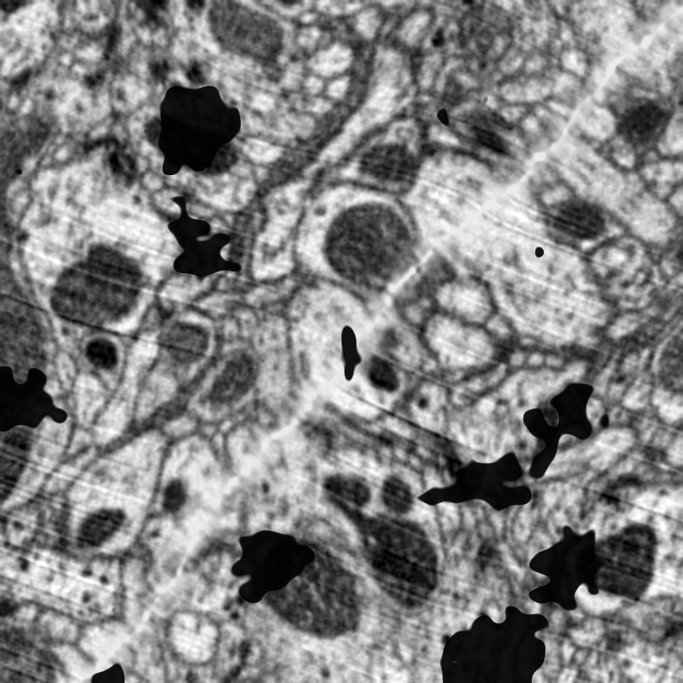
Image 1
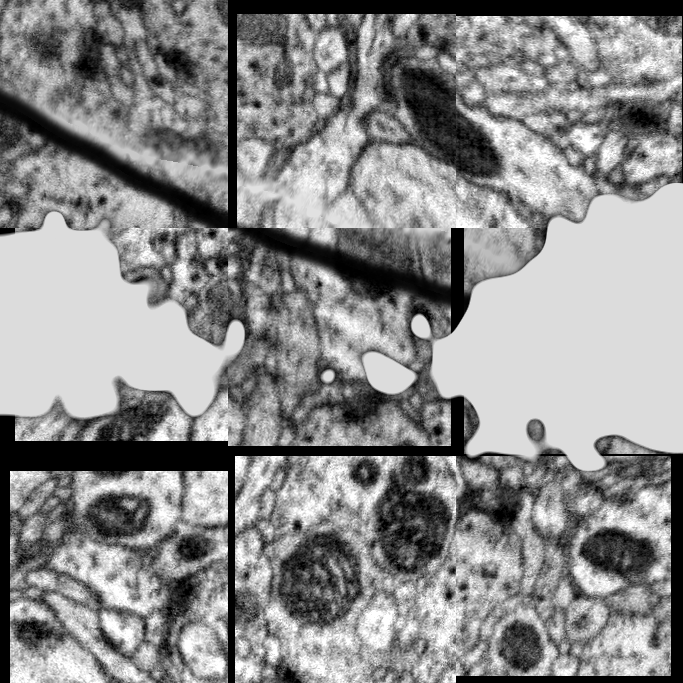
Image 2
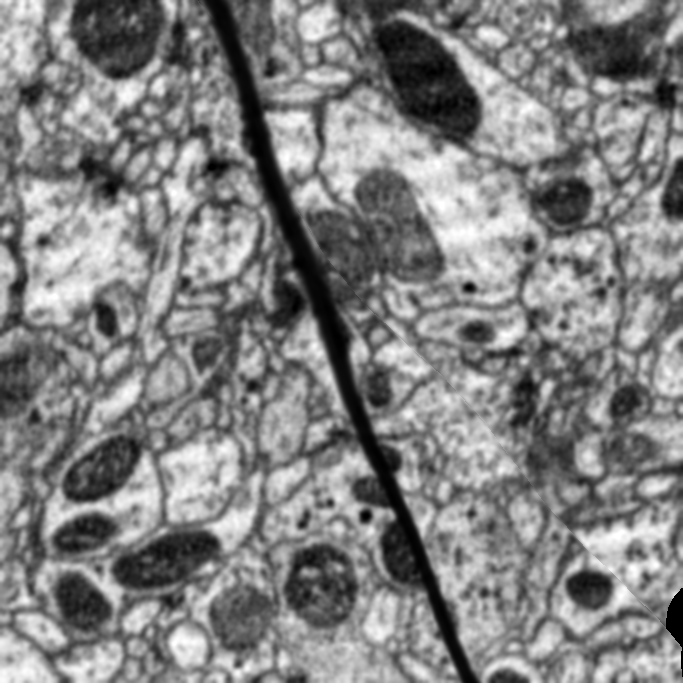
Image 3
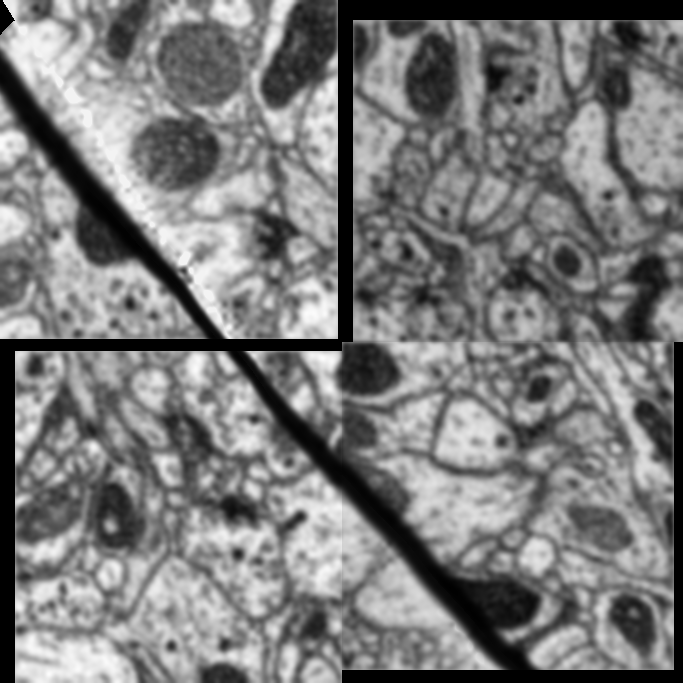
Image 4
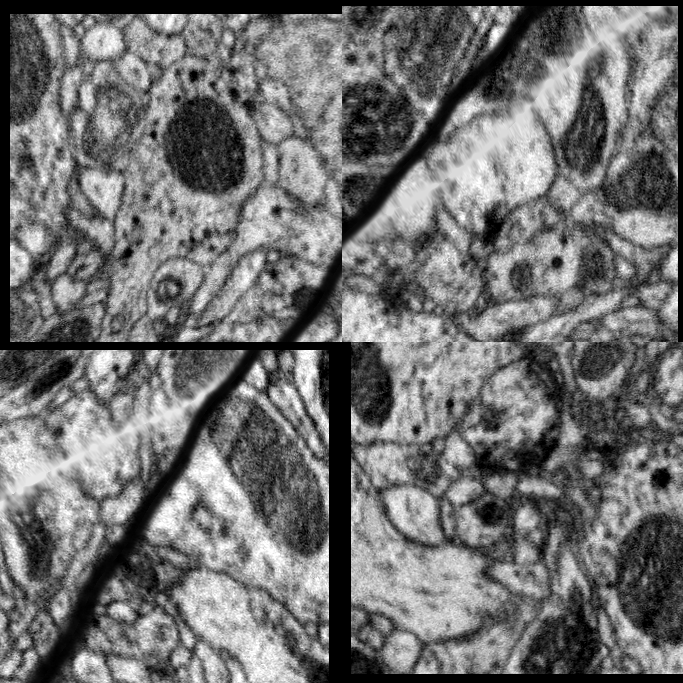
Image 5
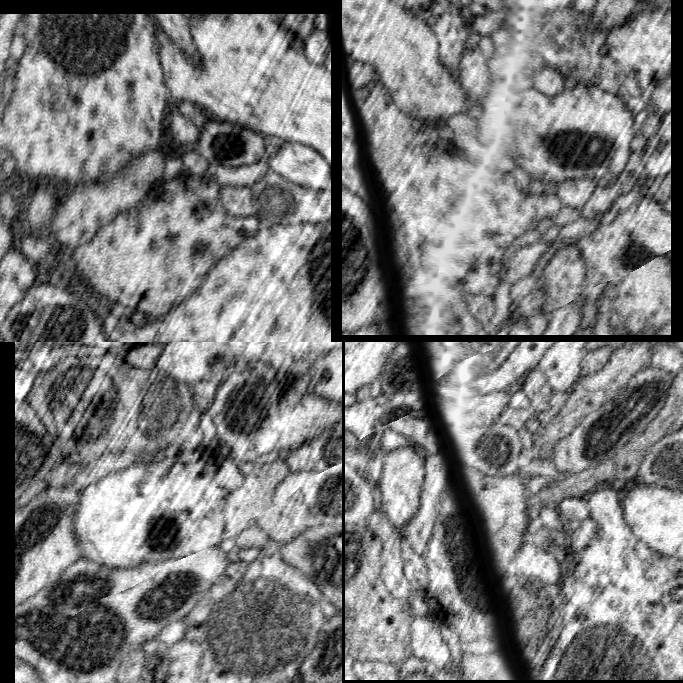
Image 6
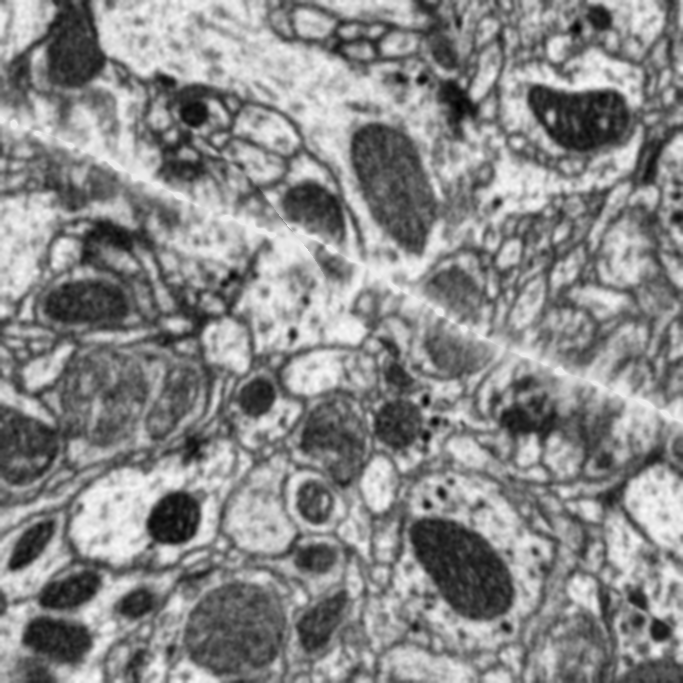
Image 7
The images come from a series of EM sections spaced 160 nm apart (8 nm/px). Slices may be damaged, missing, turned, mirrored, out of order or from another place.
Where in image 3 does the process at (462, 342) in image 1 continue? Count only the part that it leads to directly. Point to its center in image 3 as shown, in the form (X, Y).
(405, 355)

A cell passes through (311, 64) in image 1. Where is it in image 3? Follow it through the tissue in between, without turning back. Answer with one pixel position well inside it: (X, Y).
(319, 24)

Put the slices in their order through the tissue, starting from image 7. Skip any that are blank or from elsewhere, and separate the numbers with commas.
7, 6, 5, 4, 3, 2, 1

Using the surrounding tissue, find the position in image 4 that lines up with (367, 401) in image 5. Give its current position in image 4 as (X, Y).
(383, 388)

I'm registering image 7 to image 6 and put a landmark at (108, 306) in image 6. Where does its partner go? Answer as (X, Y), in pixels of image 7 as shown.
(162, 276)

